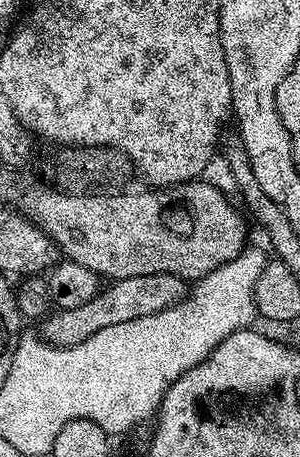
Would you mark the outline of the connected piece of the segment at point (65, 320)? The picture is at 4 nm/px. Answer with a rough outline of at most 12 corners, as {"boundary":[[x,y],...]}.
{"boundary":[[173,274],[110,281],[85,306],[42,321],[42,339],[72,348],[120,322],[179,304]]}

